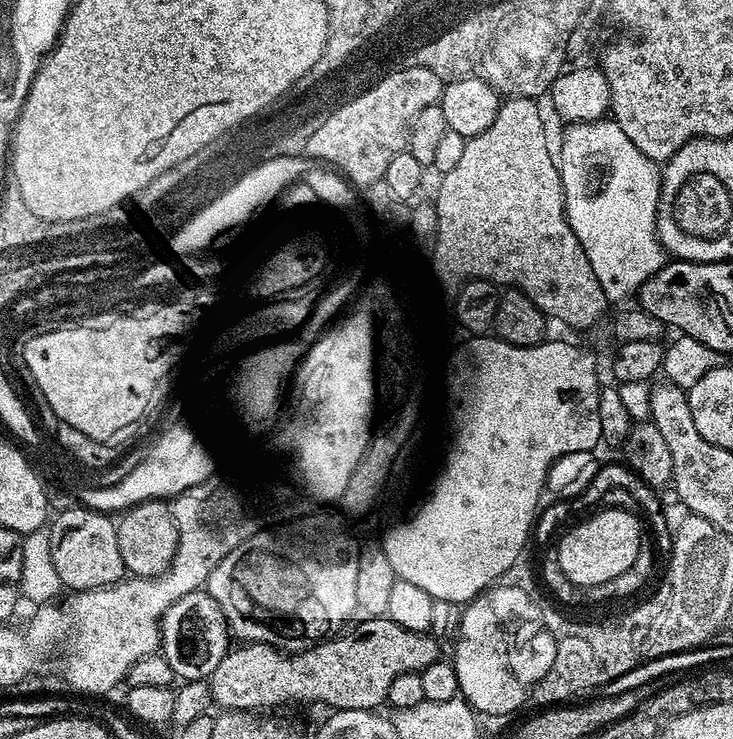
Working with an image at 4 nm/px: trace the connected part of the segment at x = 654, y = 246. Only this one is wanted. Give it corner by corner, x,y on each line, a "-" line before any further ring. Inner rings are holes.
601,118
599,120
589,120
587,122
576,122
564,132
564,161
559,161
560,177
564,183
564,211
568,213
568,221
574,230
574,234
578,238
578,242
582,246
582,250
586,250
586,258
590,258
590,266
594,270
594,274
598,278
598,282
602,286
602,290
606,293
609,301
616,302
623,296
639,293
640,287
656,273
657,270
666,262
666,253
664,247
660,244
660,239
656,233
656,215
662,210
662,201
660,198
660,178
661,169
658,167
657,161
646,158
646,154
642,154
642,150
638,150
638,146
634,146
634,142
630,142
630,138
626,138
626,134
622,131
622,126
618,126
616,121
611,118
-
600,164
608,173
604,176
604,185
597,192
591,192
584,183
588,180
588,171

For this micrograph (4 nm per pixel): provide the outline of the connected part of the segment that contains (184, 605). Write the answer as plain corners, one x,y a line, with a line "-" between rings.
207,591
191,592
168,607
160,617
159,651
170,662
181,681
207,681
219,662
230,651
230,629
224,622
220,607

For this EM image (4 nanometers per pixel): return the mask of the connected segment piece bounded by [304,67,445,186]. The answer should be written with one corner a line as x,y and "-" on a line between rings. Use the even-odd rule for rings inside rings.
428,68
400,72
380,84
376,91
341,109
324,128
319,131
312,128
304,148
313,156
313,161
331,166
349,185
367,186
383,181
390,158
407,149
408,127
414,114
418,114
422,106
437,103
444,85
445,81

